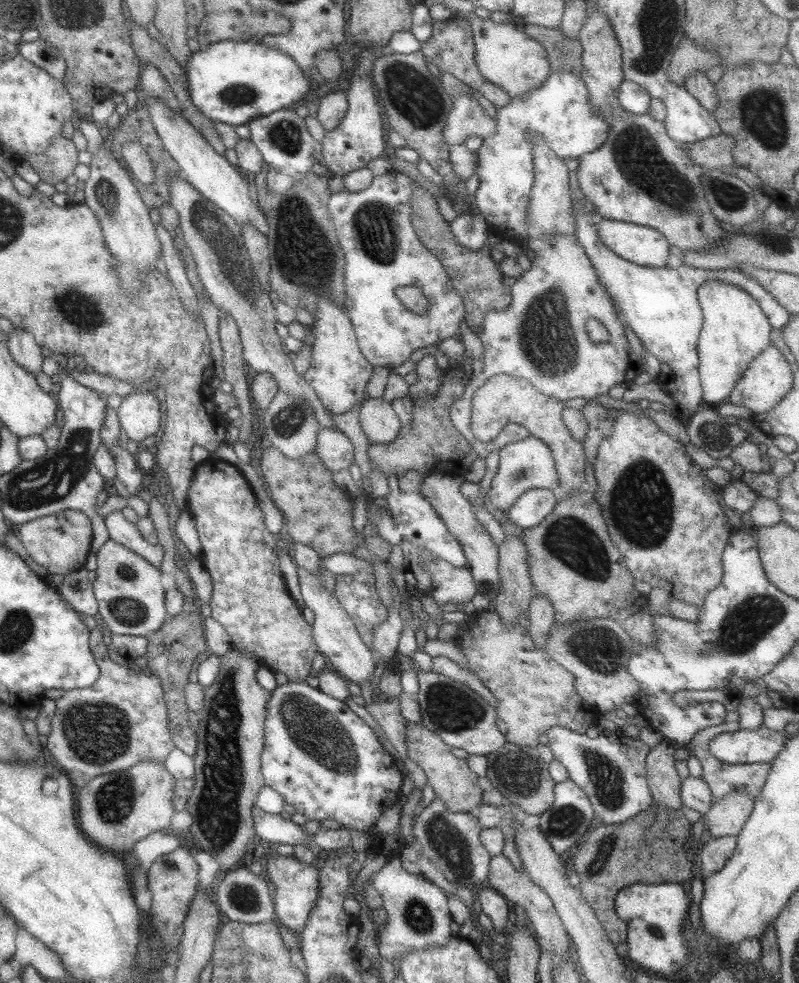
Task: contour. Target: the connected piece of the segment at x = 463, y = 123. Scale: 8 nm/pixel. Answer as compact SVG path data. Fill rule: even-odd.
M467 93L453 96L442 134L445 145L463 146L467 136L483 138L495 131L495 117L487 116L481 105Z

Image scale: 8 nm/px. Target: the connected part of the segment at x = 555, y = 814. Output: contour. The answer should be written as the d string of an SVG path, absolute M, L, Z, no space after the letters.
M572 780L554 783L554 801L552 806L539 816L539 831L545 835L553 851L558 855L565 852L569 846L585 836L592 828L593 812L586 794Z

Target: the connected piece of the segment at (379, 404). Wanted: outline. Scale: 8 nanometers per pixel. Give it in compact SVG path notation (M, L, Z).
M382 397L363 400L359 406L358 418L364 435L374 444L393 442L401 428L392 406Z

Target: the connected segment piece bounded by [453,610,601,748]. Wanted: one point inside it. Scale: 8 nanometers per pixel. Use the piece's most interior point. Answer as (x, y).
(533, 693)

